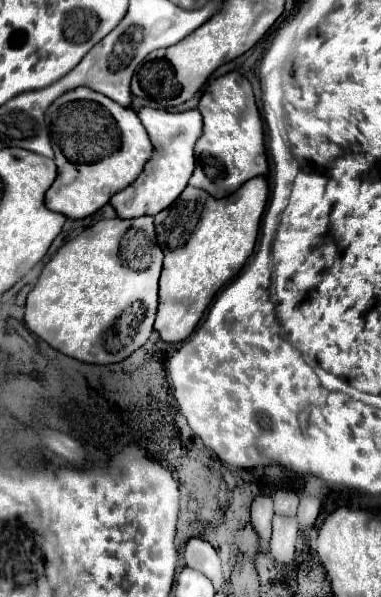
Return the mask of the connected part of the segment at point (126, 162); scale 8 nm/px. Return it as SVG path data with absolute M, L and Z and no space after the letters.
M77 87L77 89L71 89L69 93L63 93L49 109L47 109L47 121L51 125L51 117L63 107L61 105L61 99L71 99L67 103L73 103L73 101L93 101L93 103L99 103L109 115L111 115L111 127L113 127L113 119L117 123L117 131L119 131L119 149L113 153L113 141L111 141L111 155L109 157L103 157L95 163L73 163L79 171L79 177L69 183L69 185L63 185L59 179L49 187L47 195L45 195L45 205L51 209L51 211L57 211L65 217L71 217L71 219L83 219L83 217L89 217L93 215L95 211L99 211L117 191L125 189L129 183L135 181L135 177L143 171L143 165L149 161L151 157L151 151L153 151L153 145L151 145L151 139L143 127L143 123L139 121L137 113L131 109L131 107L121 107L119 103L111 101L109 97L89 89L89 87Z

